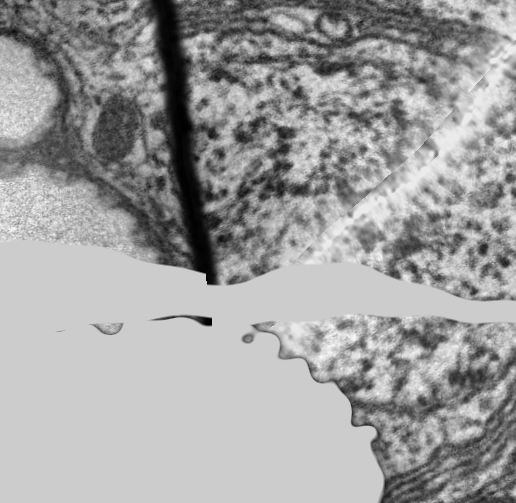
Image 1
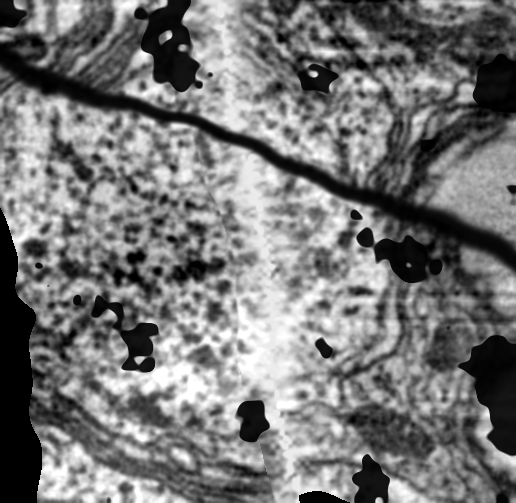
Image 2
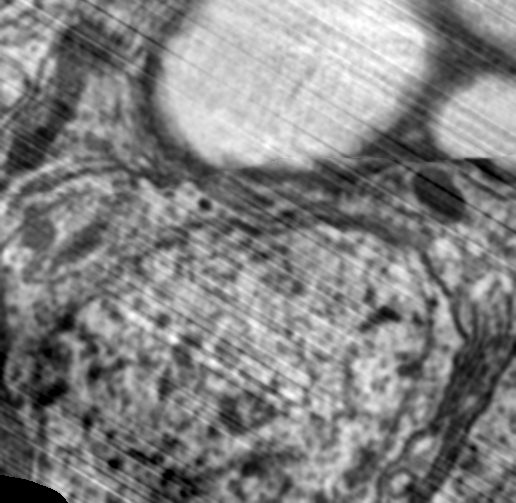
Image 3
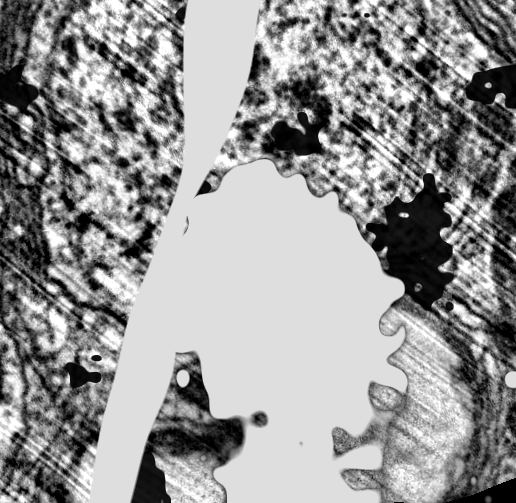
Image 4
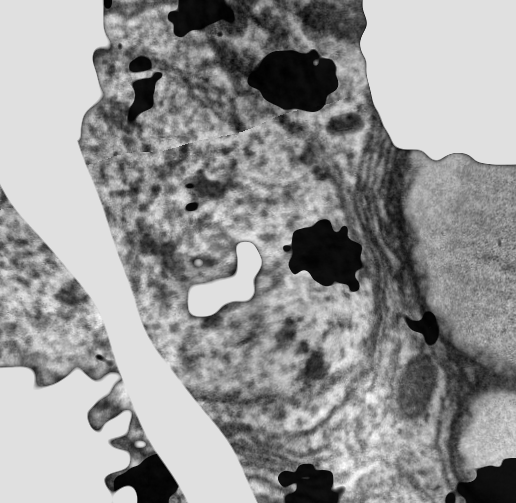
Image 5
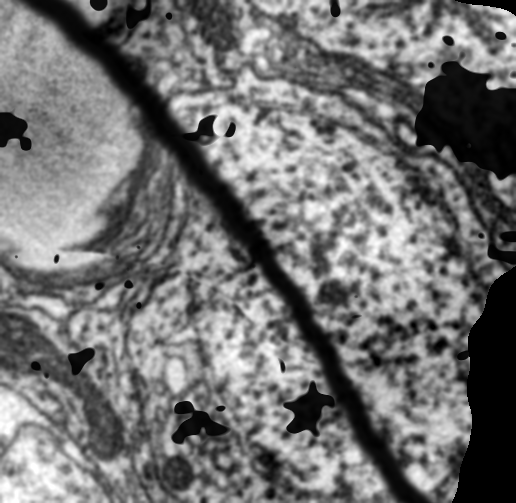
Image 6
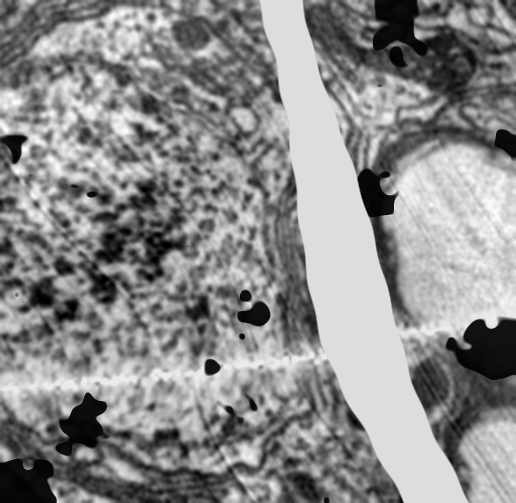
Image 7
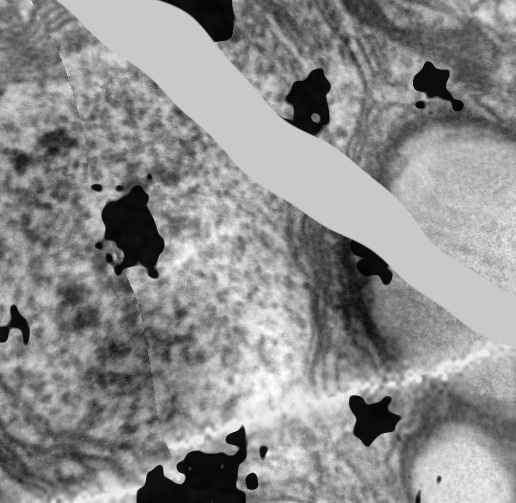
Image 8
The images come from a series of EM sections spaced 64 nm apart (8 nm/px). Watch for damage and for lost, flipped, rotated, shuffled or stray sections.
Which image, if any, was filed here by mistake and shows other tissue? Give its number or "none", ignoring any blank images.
none

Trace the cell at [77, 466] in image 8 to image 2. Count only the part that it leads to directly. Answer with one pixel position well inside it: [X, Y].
[188, 462]

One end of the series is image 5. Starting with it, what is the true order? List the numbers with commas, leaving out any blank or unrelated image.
5, 1, 3, 4, 8, 7, 6, 2

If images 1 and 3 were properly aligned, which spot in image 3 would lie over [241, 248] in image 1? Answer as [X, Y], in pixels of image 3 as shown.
[256, 295]

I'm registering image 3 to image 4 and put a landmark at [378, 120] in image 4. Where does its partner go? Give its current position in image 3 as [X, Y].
[137, 308]

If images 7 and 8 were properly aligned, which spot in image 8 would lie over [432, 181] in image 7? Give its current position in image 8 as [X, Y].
[454, 167]

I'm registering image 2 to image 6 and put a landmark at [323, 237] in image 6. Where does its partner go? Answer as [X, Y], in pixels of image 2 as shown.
[220, 318]

